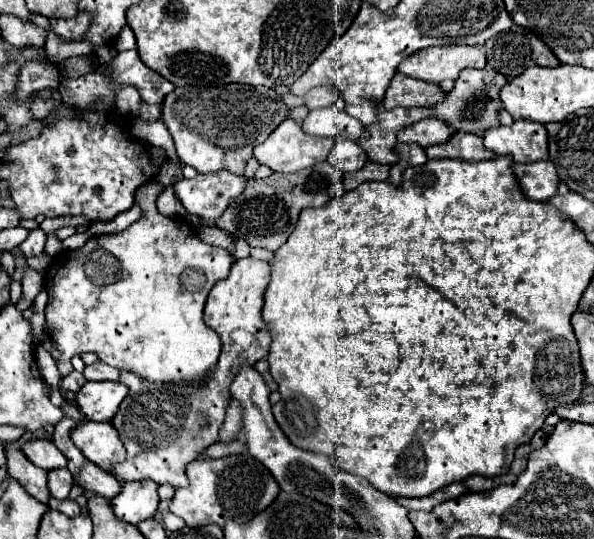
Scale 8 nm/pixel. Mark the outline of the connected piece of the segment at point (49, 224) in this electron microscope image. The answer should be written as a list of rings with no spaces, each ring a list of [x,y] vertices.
[[[84,215],[80,216],[64,216],[64,217],[50,217],[50,219],[44,219],[42,223],[40,223],[40,229],[44,231],[44,233],[54,233],[58,227],[62,226],[79,226],[86,225],[86,227],[90,227],[94,221],[88,221],[88,218]]]

